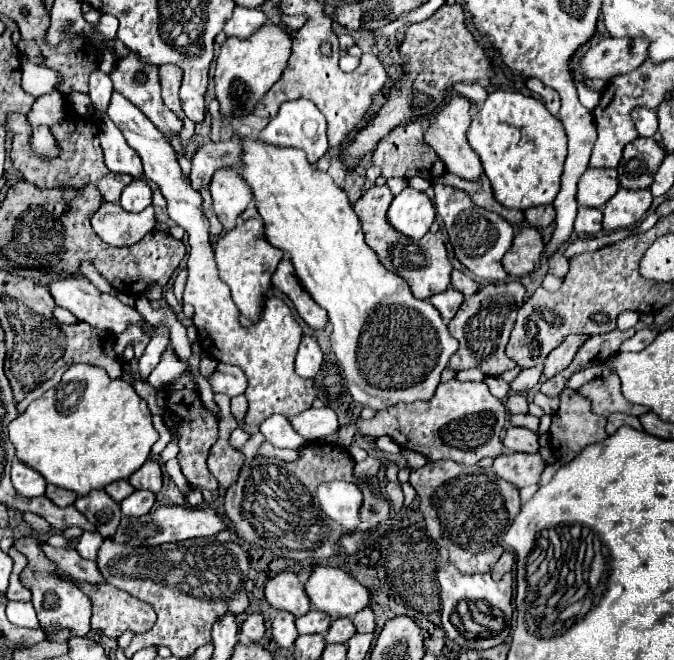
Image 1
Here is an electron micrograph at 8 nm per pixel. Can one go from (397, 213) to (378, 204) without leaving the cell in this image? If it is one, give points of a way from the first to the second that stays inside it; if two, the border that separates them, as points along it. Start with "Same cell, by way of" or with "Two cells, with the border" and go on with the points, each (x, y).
Two cells, with the border (394, 196), (387, 211), (387, 219), (388, 224), (391, 224), (392, 228), (396, 229), (396, 232), (407, 236), (409, 239), (421, 240), (430, 231)

